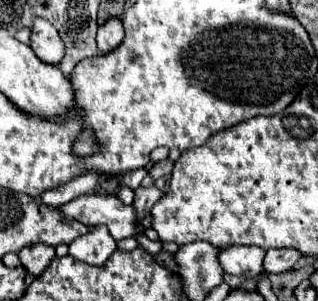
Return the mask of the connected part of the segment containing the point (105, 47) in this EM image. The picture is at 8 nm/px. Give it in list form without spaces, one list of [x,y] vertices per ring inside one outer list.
[[[112,18],[108,20],[104,26],[98,28],[98,36],[96,36],[96,42],[98,42],[98,50],[100,54],[108,54],[112,50],[116,50],[124,40],[124,28],[120,24],[120,20]]]

